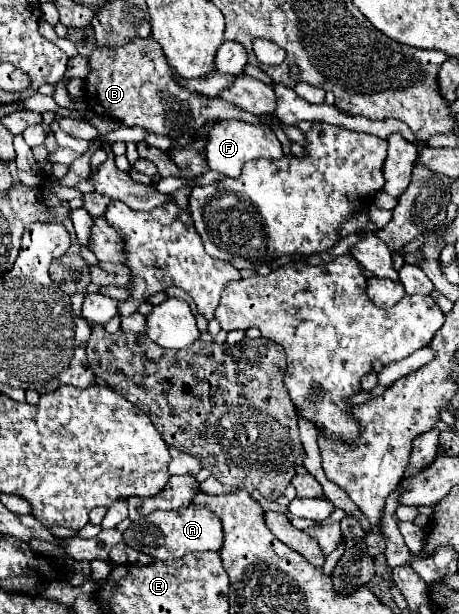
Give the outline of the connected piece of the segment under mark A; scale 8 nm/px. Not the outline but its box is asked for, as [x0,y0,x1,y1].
[126,505,222,561]

